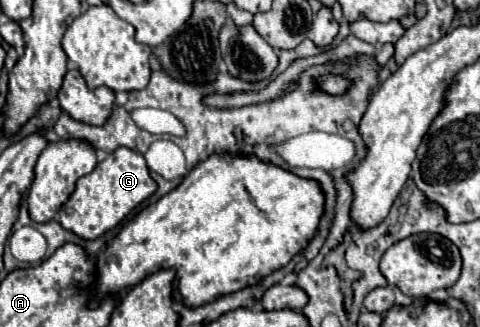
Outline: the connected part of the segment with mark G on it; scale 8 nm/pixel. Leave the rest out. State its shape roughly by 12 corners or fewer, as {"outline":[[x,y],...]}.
{"outline":[[118,148],[58,212],[94,240],[154,192],[144,156]]}

